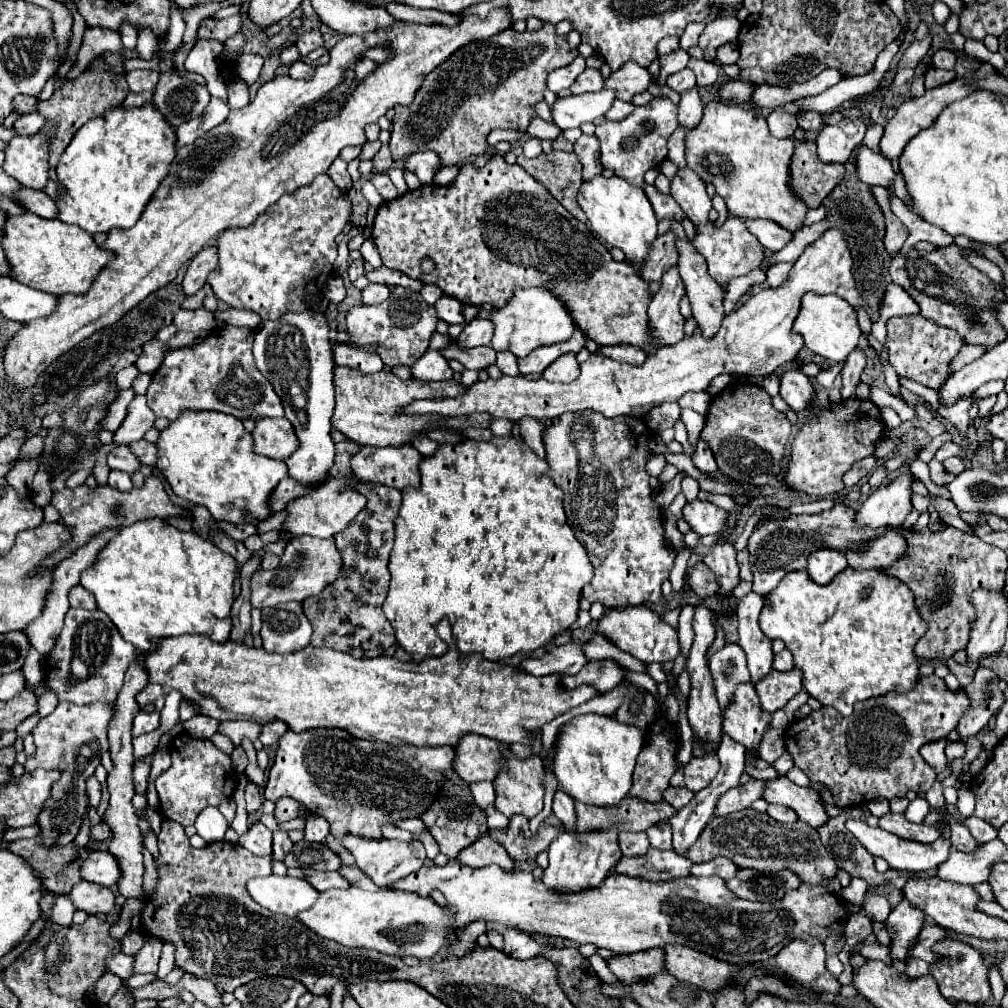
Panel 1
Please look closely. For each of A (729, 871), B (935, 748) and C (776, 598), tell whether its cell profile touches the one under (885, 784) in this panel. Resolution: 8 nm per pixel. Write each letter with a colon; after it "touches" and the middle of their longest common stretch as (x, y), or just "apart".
A: apart
B: touches (921, 755)
C: touches (868, 698)

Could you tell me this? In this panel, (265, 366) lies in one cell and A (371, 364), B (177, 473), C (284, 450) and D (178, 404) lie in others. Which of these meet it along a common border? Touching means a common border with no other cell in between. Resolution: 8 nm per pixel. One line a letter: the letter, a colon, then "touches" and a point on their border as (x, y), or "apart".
A: touches (332, 356)
B: touches (286, 467)
C: touches (294, 435)
D: touches (264, 376)

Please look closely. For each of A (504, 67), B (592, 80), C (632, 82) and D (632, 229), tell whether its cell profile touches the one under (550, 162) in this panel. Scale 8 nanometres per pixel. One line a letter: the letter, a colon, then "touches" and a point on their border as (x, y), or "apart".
A: apart
B: apart
C: apart
D: touches (579, 205)

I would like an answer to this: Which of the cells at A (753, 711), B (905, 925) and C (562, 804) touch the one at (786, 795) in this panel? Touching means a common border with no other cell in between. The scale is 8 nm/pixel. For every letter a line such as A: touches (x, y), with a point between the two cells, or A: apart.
A: apart
B: apart
C: apart

